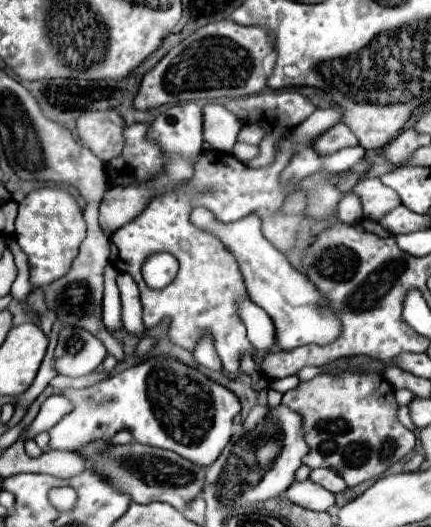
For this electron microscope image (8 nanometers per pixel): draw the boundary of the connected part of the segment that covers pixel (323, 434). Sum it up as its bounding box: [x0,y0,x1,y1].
[281,376,415,488]

